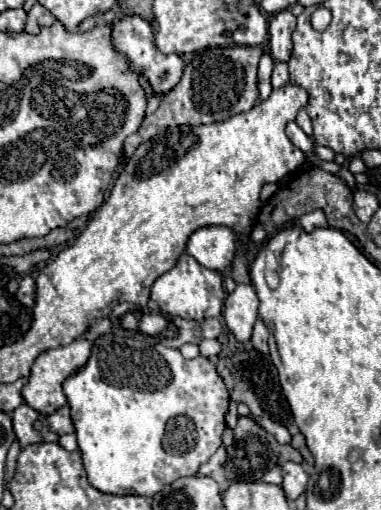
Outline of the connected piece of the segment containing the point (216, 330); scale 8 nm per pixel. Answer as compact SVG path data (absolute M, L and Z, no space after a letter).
M206 319L206 321L200 321L200 341L206 337L206 339L216 339L220 337L222 333L222 323L218 319Z

